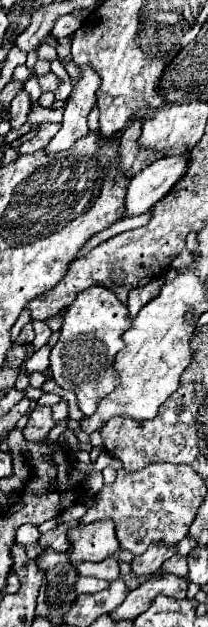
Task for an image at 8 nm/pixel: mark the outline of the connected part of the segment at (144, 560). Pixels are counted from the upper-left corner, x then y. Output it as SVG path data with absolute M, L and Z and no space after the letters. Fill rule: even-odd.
M152 545L146 553L134 557L132 561L132 571L138 577L148 577L152 575L166 559L176 555L176 547L168 547L168 545Z

